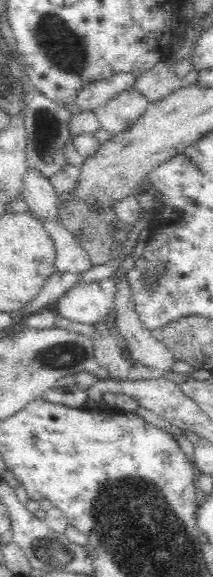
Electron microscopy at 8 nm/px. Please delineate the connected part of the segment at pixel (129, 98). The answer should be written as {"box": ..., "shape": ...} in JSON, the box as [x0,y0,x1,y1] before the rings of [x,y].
{"box":[94,87,150,136],"shape":[[[134,87],[109,98],[104,104],[94,108],[101,126],[115,136],[129,130],[145,112],[150,99]]]}

